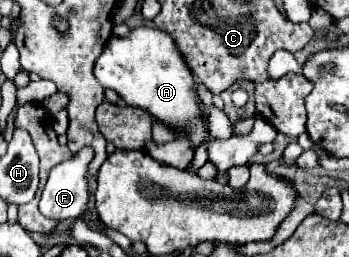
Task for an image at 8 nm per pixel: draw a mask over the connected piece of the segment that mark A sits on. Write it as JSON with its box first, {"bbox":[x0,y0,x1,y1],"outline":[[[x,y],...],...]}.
{"bbox":[93,27,207,147],"outline":[[[137,27],[127,37],[113,35],[107,41],[107,45],[103,47],[103,53],[99,55],[99,59],[95,61],[93,73],[105,89],[113,89],[127,105],[147,109],[153,117],[171,125],[183,137],[191,139],[195,147],[199,147],[207,139],[207,121],[205,121],[207,113],[201,109],[201,101],[195,93],[195,79],[191,75],[191,69],[183,61],[183,55],[175,49],[175,43],[171,41],[171,37],[167,33],[163,33],[155,27]]]}

